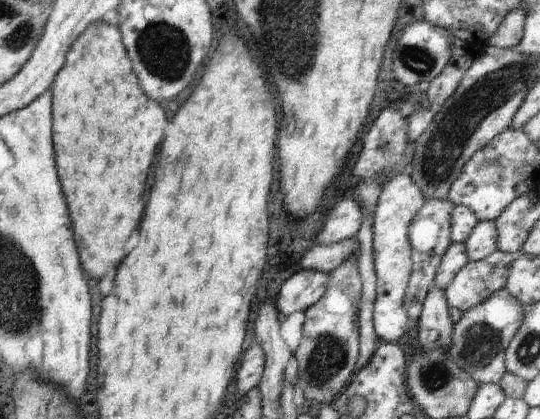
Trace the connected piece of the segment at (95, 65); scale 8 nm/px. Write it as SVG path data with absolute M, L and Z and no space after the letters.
M97 20L91 26L85 28L85 32L71 44L71 48L65 54L65 64L57 73L54 83L51 88L53 89L53 146L55 146L55 160L57 160L57 174L59 174L59 182L63 186L63 194L65 194L65 202L69 208L69 216L71 216L71 224L73 224L73 234L75 234L75 244L77 244L77 252L81 258L81 266L85 270L85 274L89 274L95 280L101 280L109 268L119 266L119 262L125 258L125 242L131 236L131 232L139 226L141 218L143 218L143 194L145 194L145 182L149 176L149 170L155 162L155 154L161 142L161 134L163 128L167 126L165 114L161 110L161 106L157 106L157 102L149 102L145 98L145 92L141 94L141 86L137 82L137 76L133 72L131 60L122 41L122 36L118 27L115 27L105 20Z

